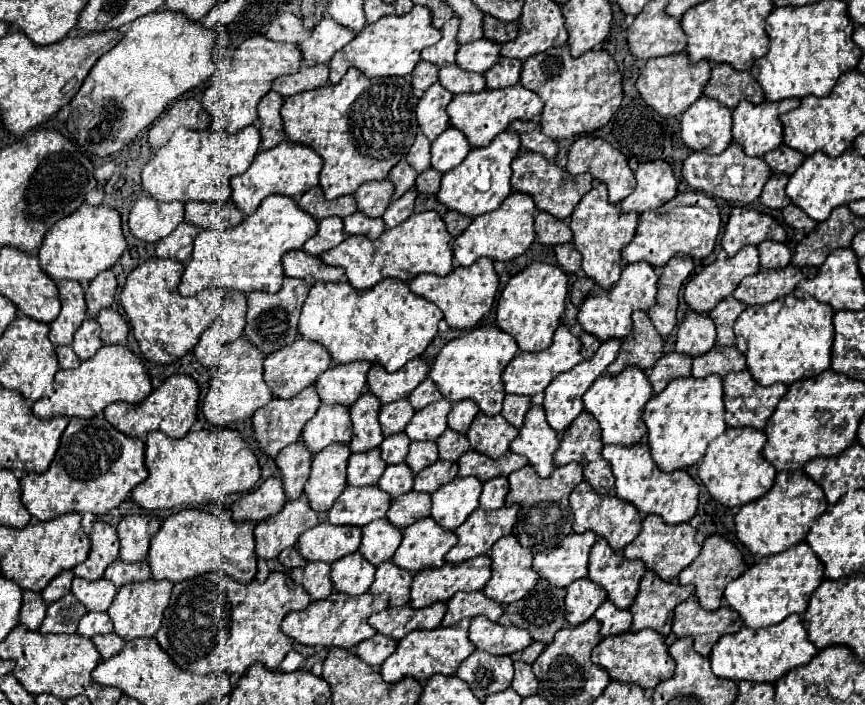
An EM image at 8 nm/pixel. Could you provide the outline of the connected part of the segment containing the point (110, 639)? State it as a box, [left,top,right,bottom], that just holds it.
[92,632,126,660]

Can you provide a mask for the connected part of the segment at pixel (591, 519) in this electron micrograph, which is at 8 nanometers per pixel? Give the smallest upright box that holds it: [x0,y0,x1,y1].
[570,482,640,550]

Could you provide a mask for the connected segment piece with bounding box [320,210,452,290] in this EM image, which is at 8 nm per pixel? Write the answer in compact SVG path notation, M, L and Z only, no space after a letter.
M434 210L412 214L396 228L384 230L378 240L370 240L366 236L348 236L342 244L338 244L338 248L324 252L320 258L332 266L344 266L348 282L358 290L372 288L382 278L398 278L410 282L422 272L438 276L446 276L452 272L450 234L444 220Z

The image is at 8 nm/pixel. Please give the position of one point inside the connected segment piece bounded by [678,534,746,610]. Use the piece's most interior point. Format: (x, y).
(720, 562)

